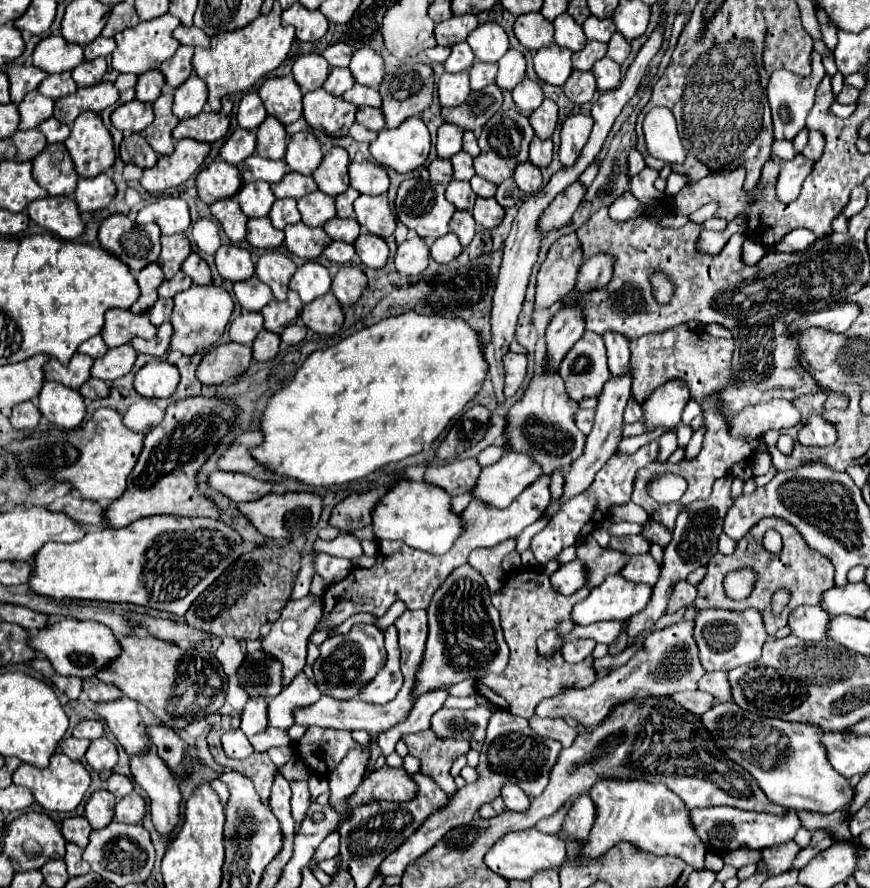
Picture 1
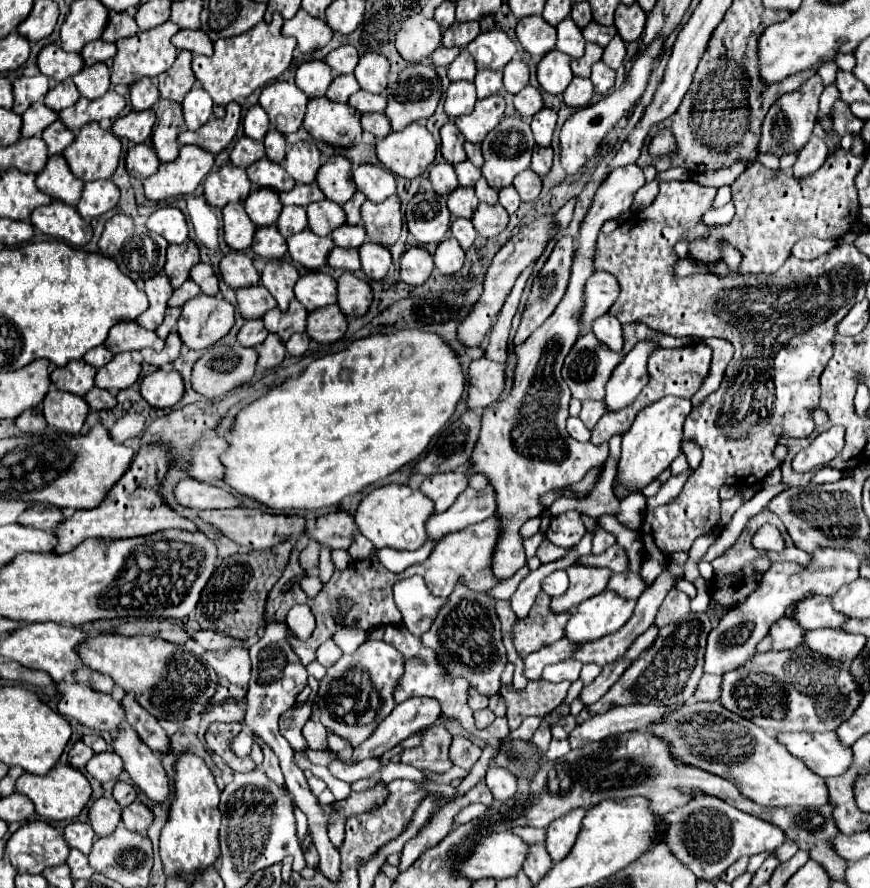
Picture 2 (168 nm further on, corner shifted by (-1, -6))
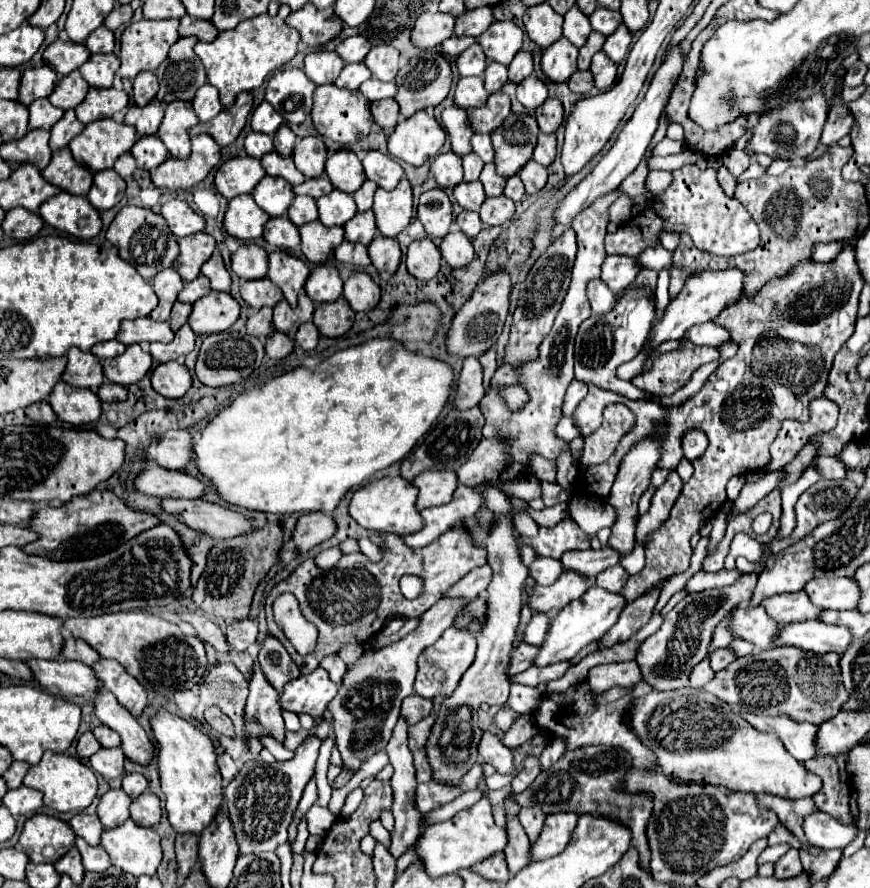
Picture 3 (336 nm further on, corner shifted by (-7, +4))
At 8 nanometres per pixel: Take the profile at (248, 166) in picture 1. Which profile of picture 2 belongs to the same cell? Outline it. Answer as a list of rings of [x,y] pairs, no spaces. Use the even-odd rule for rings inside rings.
[[[266,157],[252,163],[246,171],[248,171],[248,177],[250,177],[254,189],[268,187],[268,189],[274,189],[274,191],[280,193],[280,191],[290,191],[296,185],[294,179],[290,179],[290,175],[286,173],[284,165],[274,163]]]

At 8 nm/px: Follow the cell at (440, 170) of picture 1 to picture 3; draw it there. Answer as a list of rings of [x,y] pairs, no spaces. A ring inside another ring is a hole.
[[[452,151],[438,155],[432,161],[430,171],[434,173],[434,179],[440,187],[454,187],[462,181],[462,159]]]

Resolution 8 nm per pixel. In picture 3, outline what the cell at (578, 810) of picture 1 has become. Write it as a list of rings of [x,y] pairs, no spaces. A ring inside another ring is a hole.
[[[552,813],[544,821],[544,829],[540,833],[540,841],[532,847],[532,861],[550,859],[556,853],[564,851],[568,845],[572,831],[576,827],[578,815],[576,813]]]

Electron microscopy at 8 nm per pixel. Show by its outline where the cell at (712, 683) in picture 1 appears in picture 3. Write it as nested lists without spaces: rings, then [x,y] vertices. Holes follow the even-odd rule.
[[[704,659],[700,661],[700,665],[696,665],[696,669],[692,671],[692,677],[690,677],[690,687],[704,687],[708,681],[714,679],[714,671],[710,667],[710,661]]]

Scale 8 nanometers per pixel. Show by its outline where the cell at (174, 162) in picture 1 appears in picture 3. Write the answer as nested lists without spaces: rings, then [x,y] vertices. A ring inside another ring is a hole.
[[[208,135],[192,137],[192,153],[186,159],[168,157],[152,173],[152,183],[164,189],[188,189],[198,185],[220,161],[220,147]]]

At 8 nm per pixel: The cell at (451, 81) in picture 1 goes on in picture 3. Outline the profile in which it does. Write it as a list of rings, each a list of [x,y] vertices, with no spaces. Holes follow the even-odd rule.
[[[462,77],[456,85],[454,93],[454,103],[462,109],[468,107],[480,107],[488,99],[488,93],[484,89],[484,79],[482,77]]]

